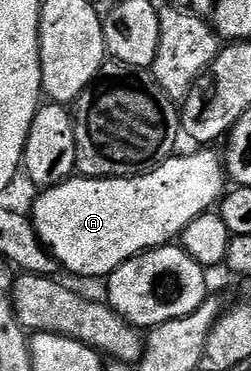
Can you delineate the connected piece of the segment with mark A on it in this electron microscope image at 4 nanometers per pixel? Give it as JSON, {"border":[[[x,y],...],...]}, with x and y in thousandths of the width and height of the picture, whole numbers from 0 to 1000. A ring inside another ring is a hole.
{"border":[[[777,402],[765,418],[697,418],[661,429],[566,466],[434,482],[287,477],[143,523],[155,528],[139,536],[139,561],[116,569],[116,588],[139,604],[155,644],[255,733],[287,730],[347,752],[434,744],[486,709],[578,677],[693,658],[773,590],[829,577],[888,534],[896,442],[869,404]]]}

